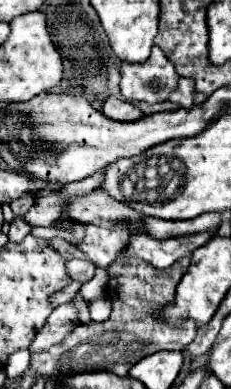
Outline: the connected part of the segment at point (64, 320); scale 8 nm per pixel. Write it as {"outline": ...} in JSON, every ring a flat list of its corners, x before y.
{"outline":[[72,303,60,305,58,309,54,309,50,313,46,325,34,337,30,351,42,351,42,349,48,349,48,347,60,343,76,323,78,323,78,313,76,313,74,305]]}

